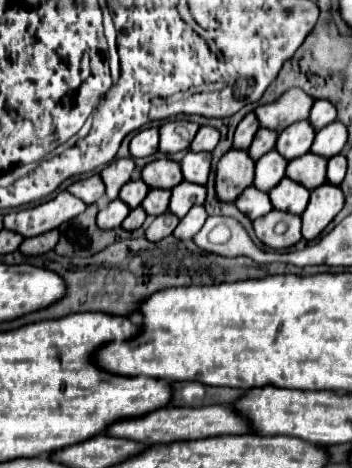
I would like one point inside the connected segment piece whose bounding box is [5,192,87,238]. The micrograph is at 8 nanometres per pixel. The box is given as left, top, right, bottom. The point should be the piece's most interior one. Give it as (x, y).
(51, 214)

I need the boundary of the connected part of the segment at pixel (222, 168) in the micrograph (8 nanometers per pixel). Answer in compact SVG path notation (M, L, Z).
M229 150L217 164L215 190L223 202L233 202L247 186L253 184L255 162L247 150Z

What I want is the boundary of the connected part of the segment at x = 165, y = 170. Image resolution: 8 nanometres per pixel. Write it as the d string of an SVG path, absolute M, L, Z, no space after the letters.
M159 158L149 162L143 168L143 182L149 188L161 188L161 190L171 190L183 180L183 174L179 170L179 164L169 158Z

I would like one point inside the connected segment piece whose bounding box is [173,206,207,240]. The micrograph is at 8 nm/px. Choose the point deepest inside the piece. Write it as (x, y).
(191, 224)

